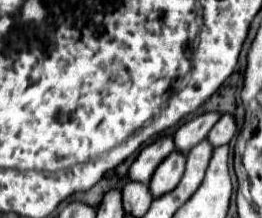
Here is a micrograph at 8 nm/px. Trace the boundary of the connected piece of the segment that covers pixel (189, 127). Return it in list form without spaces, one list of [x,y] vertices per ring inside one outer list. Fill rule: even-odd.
[[[204,112],[202,116],[194,116],[188,122],[180,124],[174,132],[176,150],[180,150],[184,154],[188,150],[192,150],[198,142],[202,142],[208,136],[210,128],[218,122],[218,118],[220,118],[220,112]]]

